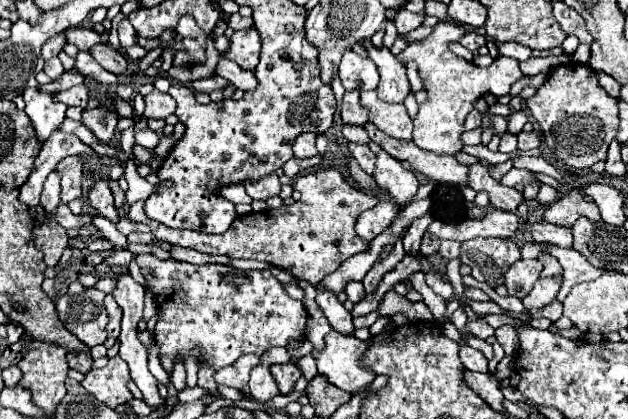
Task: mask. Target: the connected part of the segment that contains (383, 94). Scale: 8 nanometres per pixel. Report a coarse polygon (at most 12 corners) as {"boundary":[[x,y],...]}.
{"boundary":[[359,44],[381,76],[377,86],[385,102],[403,102],[411,92],[405,66],[385,46]]}

